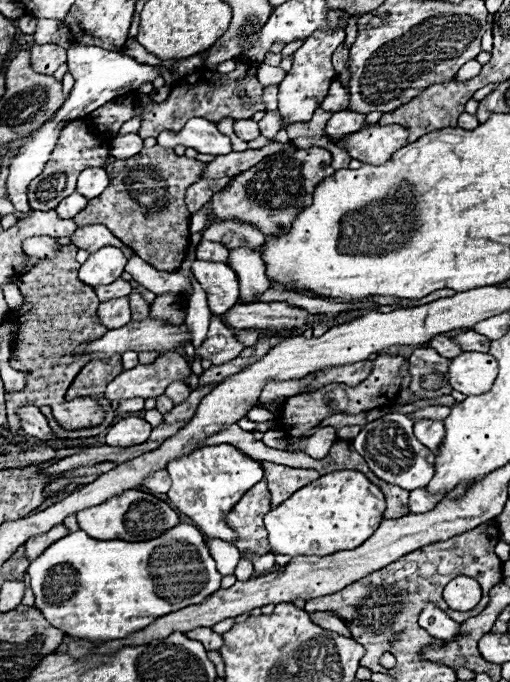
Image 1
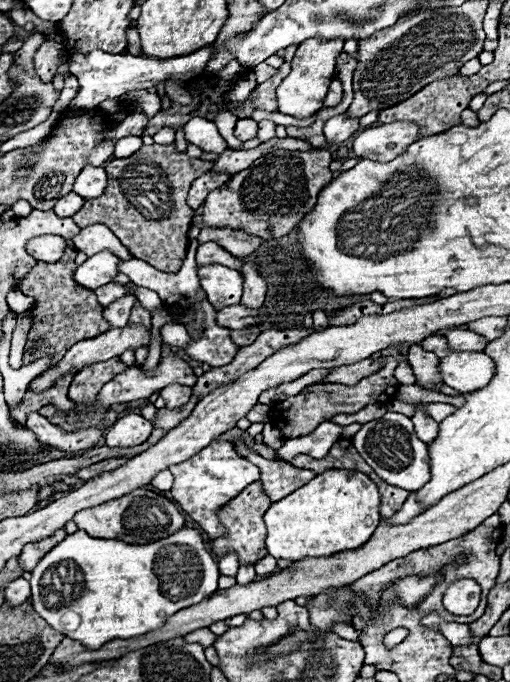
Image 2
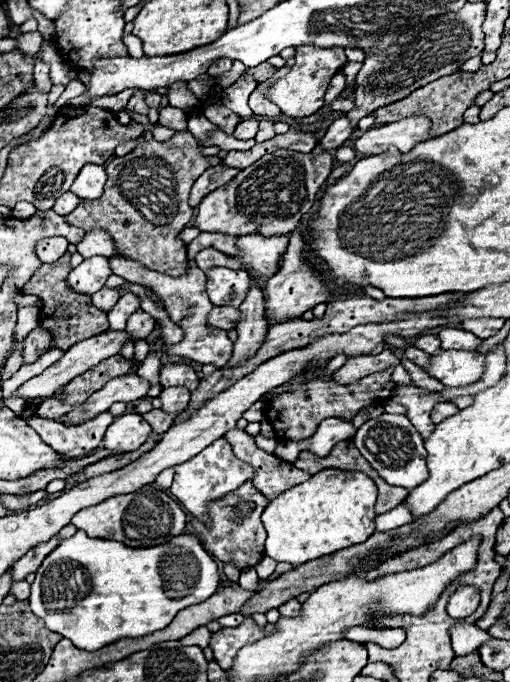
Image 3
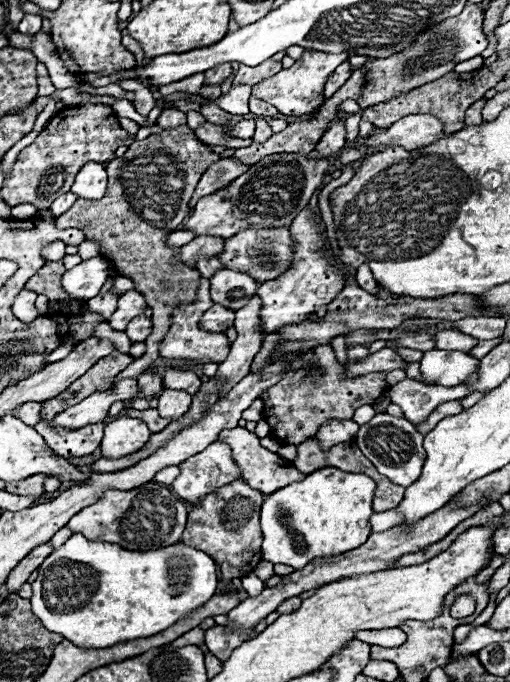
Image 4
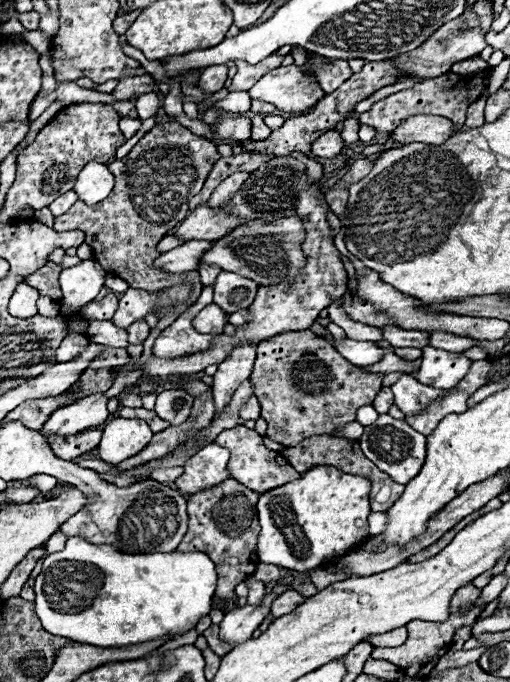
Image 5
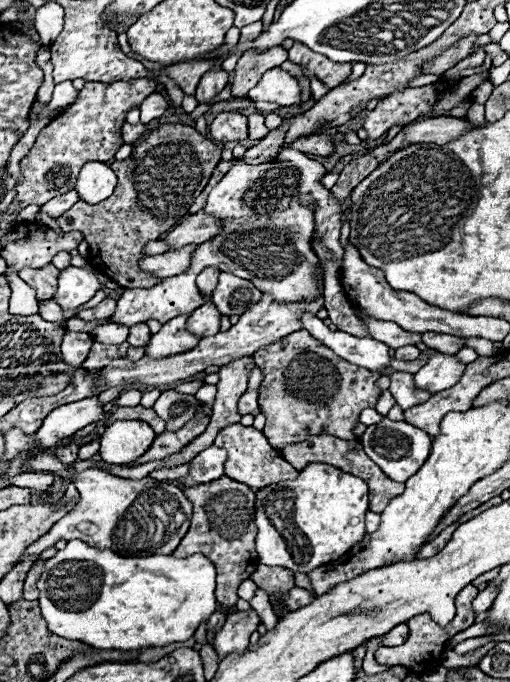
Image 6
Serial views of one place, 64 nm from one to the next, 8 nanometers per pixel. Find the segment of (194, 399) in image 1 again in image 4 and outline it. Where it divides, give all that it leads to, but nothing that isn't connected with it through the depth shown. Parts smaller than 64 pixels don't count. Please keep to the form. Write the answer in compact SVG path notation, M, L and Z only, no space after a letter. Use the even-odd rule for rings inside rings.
M130 408L130 410L126 410L126 416L136 416L136 418L144 420L152 432L162 432L170 424L168 418L162 418L158 414L158 410L152 410L152 408L148 408L148 410L134 410L134 408Z

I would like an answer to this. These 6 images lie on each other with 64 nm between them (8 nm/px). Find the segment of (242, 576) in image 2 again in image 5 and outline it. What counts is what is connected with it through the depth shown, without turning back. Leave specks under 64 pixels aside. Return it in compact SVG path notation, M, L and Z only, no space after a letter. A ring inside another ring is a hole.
M248 576L248 580L244 582L248 586L248 602L250 604L260 604L266 590L264 590L264 584L260 584L258 580L252 580L252 576Z

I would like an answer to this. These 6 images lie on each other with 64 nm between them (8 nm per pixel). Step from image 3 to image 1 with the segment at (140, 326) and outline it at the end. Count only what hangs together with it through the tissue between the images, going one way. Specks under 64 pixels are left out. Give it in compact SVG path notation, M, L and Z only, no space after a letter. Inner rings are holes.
M132 292L128 298L132 308L132 320L142 320L150 314L150 304L144 300L144 296L140 296L138 292Z

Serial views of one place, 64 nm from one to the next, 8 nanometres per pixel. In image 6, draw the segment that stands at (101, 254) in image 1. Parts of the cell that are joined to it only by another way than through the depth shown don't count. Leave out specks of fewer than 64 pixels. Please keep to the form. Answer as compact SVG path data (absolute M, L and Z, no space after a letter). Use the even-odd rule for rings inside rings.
M86 264L84 268L68 266L58 276L58 292L52 300L62 306L66 318L72 318L76 314L76 308L92 300L100 288L102 284L98 282L92 264Z

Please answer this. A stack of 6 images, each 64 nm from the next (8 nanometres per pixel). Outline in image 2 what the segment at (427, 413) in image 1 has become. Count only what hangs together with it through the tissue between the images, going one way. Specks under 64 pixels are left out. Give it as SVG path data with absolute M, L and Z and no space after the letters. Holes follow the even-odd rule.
M428 404L426 406L426 412L436 420L436 422L442 422L446 416L450 416L456 408L450 406L450 404Z

